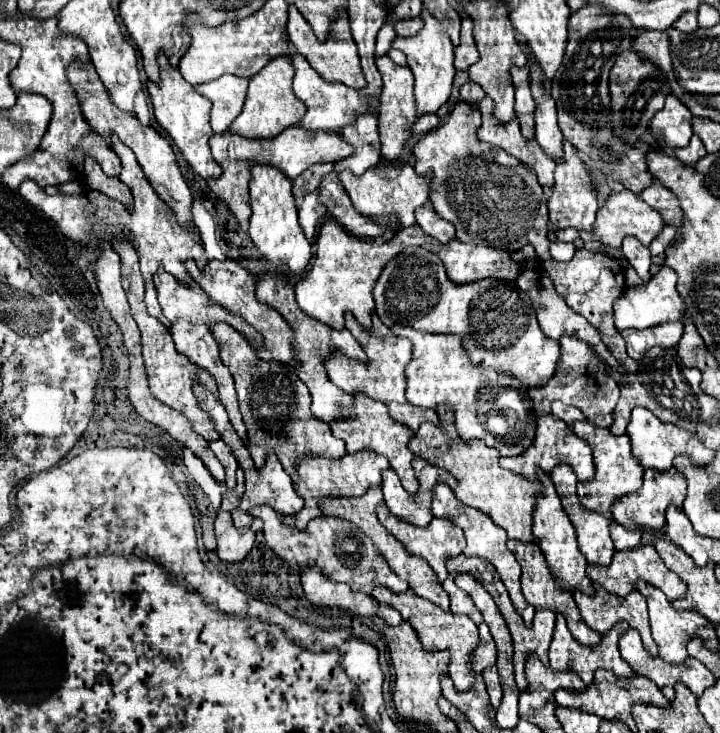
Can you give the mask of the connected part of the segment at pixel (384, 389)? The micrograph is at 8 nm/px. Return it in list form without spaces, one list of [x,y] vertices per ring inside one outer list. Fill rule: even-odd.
[[[344,312],[344,318],[346,318],[346,328],[352,330],[354,338],[358,340],[358,344],[364,348],[368,360],[366,362],[360,362],[360,360],[352,360],[348,356],[344,356],[342,352],[332,352],[326,360],[324,360],[324,368],[330,376],[330,380],[340,386],[344,392],[348,394],[356,394],[356,392],[362,392],[362,394],[368,394],[370,398],[382,402],[388,406],[390,410],[390,416],[396,418],[398,422],[406,424],[408,428],[412,428],[414,432],[418,430],[418,426],[422,422],[440,422],[438,420],[438,414],[434,410],[428,410],[428,408],[418,408],[418,406],[412,406],[404,392],[406,392],[406,376],[404,376],[404,368],[408,366],[410,358],[412,358],[412,344],[406,340],[406,338],[400,338],[400,336],[394,336],[392,330],[388,326],[384,326],[380,322],[380,318],[376,314],[372,314],[372,330],[364,330],[356,318],[348,312]]]

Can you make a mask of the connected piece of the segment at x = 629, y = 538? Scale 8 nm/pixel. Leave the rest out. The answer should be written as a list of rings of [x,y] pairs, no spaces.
[[[612,522],[610,536],[614,540],[616,550],[630,550],[630,548],[636,548],[640,544],[642,530],[624,530],[624,526],[620,526],[618,522]]]

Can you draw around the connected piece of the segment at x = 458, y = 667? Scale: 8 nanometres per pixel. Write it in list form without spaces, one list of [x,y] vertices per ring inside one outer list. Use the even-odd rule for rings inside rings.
[[[376,588],[372,592],[372,596],[378,602],[384,602],[384,604],[390,604],[392,608],[396,608],[402,614],[402,618],[414,626],[414,630],[418,632],[418,638],[424,642],[426,650],[448,650],[450,652],[450,676],[454,680],[456,690],[466,692],[474,684],[476,674],[470,670],[468,656],[472,654],[472,650],[478,644],[478,626],[466,614],[452,614],[450,610],[444,612],[444,610],[440,610],[440,606],[420,598],[412,588],[408,588],[406,594],[392,594],[390,590]]]

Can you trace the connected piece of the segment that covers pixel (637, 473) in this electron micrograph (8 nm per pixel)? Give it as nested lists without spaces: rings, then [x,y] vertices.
[[[586,420],[574,422],[572,430],[578,438],[584,438],[590,444],[594,452],[594,466],[596,466],[596,474],[590,482],[578,482],[578,498],[584,508],[600,512],[606,518],[612,518],[612,512],[610,512],[612,502],[628,492],[640,490],[644,468],[640,466],[640,462],[636,462],[636,458],[632,458],[632,446],[630,446],[628,434],[616,436],[610,430],[592,426],[592,422],[586,422]]]

